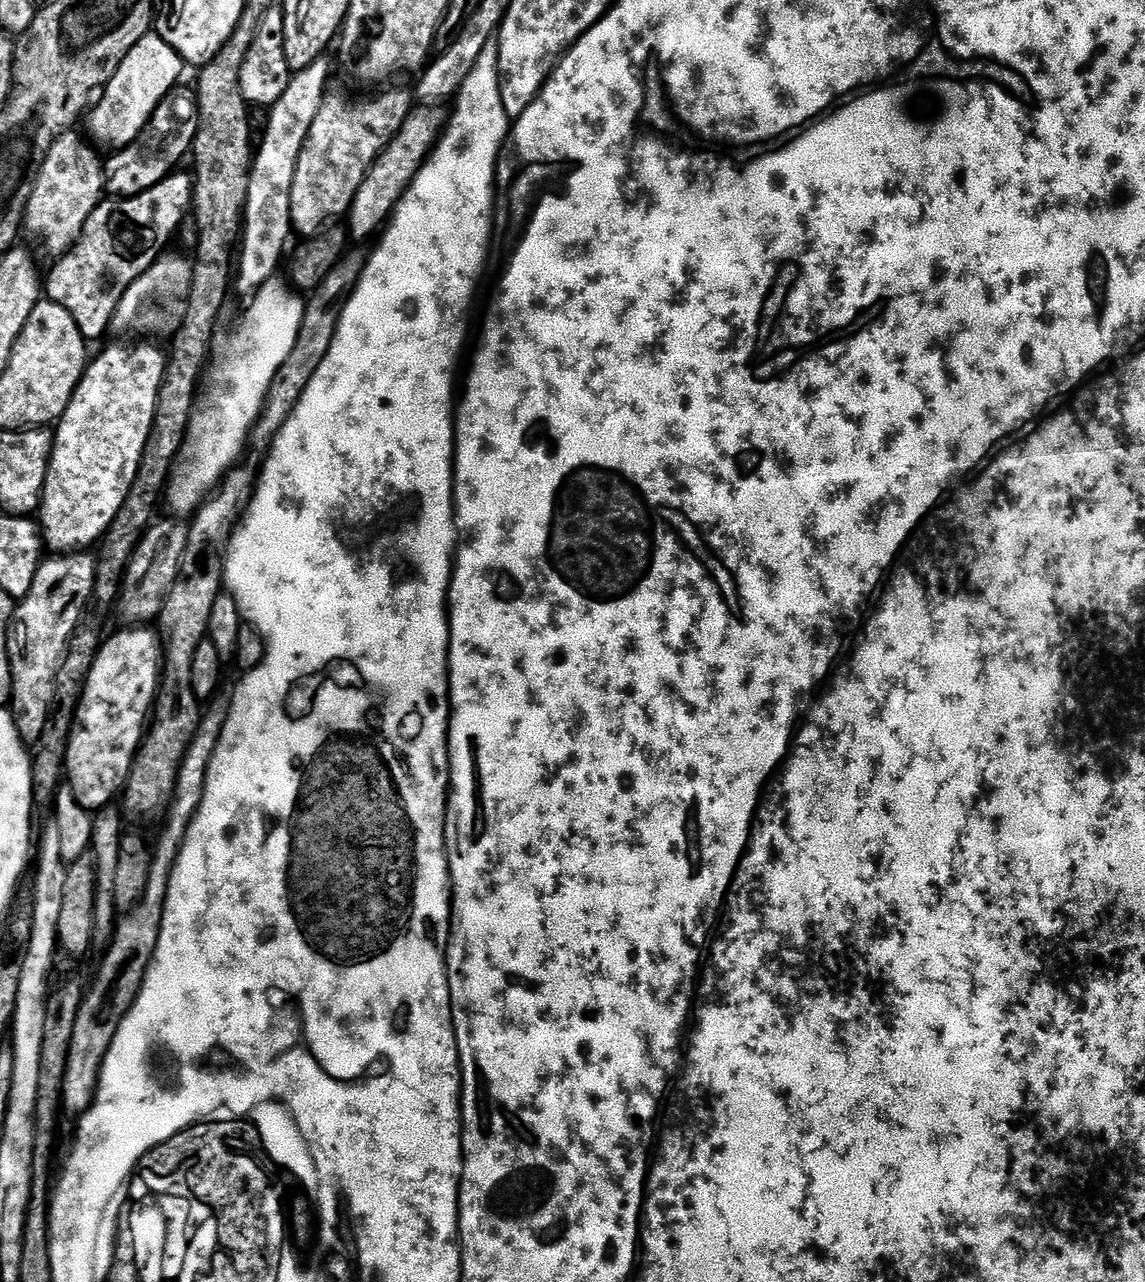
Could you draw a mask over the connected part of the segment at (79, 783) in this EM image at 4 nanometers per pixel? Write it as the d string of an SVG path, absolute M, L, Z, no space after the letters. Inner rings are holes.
M136 626L131 630L120 631L124 632L110 637L109 640L107 637L101 643L98 654L94 658L94 666L84 683L84 693L76 706L72 732L68 736L68 753L64 755L67 787L71 788L77 802L89 810L99 810L111 805L127 784L158 691L157 633L148 626Z

